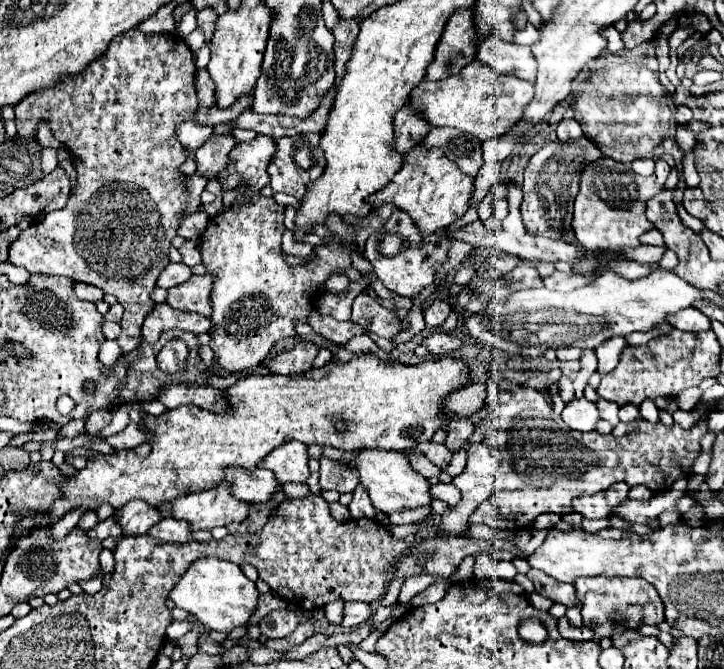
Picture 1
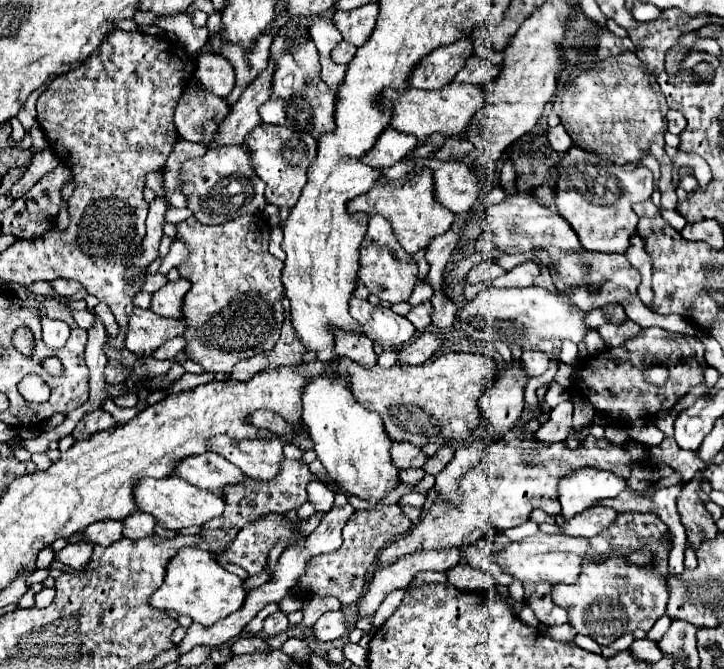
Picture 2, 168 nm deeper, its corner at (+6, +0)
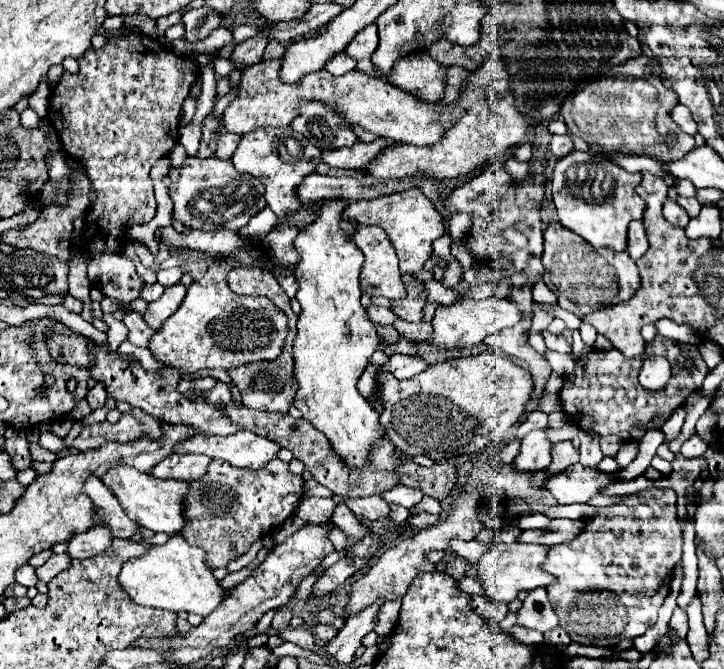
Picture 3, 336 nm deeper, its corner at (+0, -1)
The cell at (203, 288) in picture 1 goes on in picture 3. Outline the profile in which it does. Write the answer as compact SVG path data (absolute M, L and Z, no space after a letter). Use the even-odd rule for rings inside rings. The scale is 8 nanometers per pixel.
M182 284L168 286L158 300L148 304L148 310L144 312L144 320L152 328L158 330L164 324L164 320L168 320L180 308L180 304L184 300L184 294L186 294L186 286L182 286Z

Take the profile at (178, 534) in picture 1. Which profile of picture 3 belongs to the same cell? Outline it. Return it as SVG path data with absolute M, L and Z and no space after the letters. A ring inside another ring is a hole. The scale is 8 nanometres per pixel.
M90 476L84 486L84 492L94 500L94 504L98 506L98 514L102 516L104 524L112 528L116 538L130 538L134 534L140 534L142 526L124 512L116 496L108 490L108 486L102 480Z

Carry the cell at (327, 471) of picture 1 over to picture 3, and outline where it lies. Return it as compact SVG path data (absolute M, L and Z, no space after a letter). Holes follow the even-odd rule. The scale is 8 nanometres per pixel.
M278 458L268 468L260 468L260 472L230 466L224 460L212 460L208 476L200 484L192 484L192 496L188 496L188 520L192 518L192 524L180 534L188 544L196 544L206 552L210 568L228 566L230 560L246 554L254 540L276 530L296 512L302 486L304 478L292 474L288 464Z

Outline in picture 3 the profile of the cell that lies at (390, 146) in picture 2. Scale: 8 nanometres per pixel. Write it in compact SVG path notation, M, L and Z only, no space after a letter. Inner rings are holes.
M376 138L374 142L362 142L358 140L354 146L338 148L338 150L324 150L322 162L334 168L364 168L368 162L372 162L382 150L388 146L394 146L396 142L390 138Z

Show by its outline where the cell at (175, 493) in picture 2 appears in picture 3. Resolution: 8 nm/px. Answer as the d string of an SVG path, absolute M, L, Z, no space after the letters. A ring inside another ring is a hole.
M120 466L104 474L102 482L114 492L114 496L120 500L128 516L140 520L140 524L152 532L178 534L188 522L184 510L186 510L186 496L190 492L190 484L184 480L160 480L146 472L138 472L136 468Z

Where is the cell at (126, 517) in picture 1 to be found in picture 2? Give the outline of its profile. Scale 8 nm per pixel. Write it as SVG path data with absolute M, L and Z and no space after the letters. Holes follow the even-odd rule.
M102 521L102 523L92 523L86 527L82 533L82 541L92 543L92 545L110 545L114 541L122 539L122 521Z

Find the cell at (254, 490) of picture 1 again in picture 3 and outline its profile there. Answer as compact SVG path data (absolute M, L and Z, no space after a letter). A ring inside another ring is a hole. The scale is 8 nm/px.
M172 454L150 472L156 478L176 478L176 480L202 480L208 472L212 458L204 454Z

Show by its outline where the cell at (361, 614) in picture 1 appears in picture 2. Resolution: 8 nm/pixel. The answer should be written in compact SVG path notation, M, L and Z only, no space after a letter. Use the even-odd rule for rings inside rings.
M330 611L330 613L324 613L316 625L312 627L312 633L318 641L334 641L334 639L340 639L344 633L348 631L348 625L346 625L346 619L344 619L344 613L342 611Z

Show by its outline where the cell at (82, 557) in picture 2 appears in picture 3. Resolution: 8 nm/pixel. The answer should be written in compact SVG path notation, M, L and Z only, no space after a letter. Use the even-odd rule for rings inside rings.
M54 554L44 566L36 568L36 574L38 574L40 580L50 582L56 574L60 574L60 572L66 570L66 568L70 568L70 564L72 564L70 554Z

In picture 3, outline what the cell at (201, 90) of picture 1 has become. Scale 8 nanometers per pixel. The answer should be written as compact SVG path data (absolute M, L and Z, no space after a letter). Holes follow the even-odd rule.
M208 114L202 122L202 140L200 140L200 150L196 156L232 158L236 146L240 144L240 138L242 138L240 134L234 134L224 128L224 120L216 118L214 114Z

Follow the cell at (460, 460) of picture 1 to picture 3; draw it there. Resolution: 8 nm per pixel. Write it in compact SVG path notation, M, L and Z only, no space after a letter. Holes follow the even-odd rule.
M424 496L419 504L417 504L413 509L411 509L411 515L421 512L427 512L430 514L439 514L441 513L442 508L440 507L439 501L429 497Z

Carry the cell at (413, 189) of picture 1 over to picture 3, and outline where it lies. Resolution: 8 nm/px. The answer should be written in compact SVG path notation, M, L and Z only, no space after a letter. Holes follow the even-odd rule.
M412 188L400 194L390 194L390 196L378 196L376 200L362 200L362 202L352 202L346 206L344 220L354 220L358 224L378 224L384 228L388 234L390 242L396 248L398 260L400 260L400 270L402 274L406 272L420 272L424 262L432 256L432 242L446 232L446 222L444 216L436 210L436 206L422 194L420 188Z

